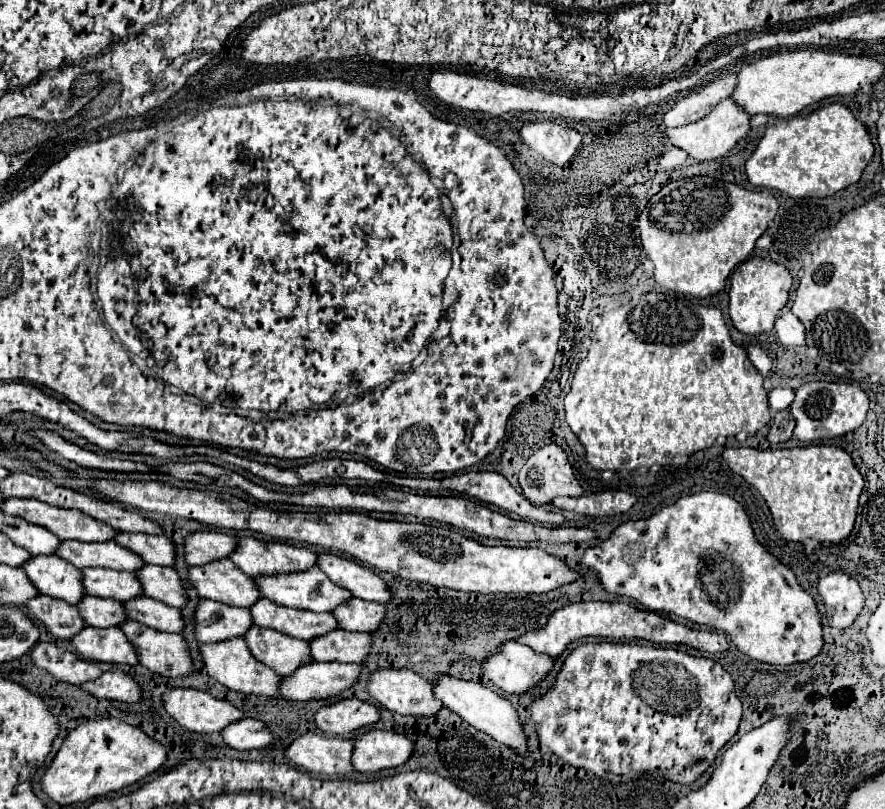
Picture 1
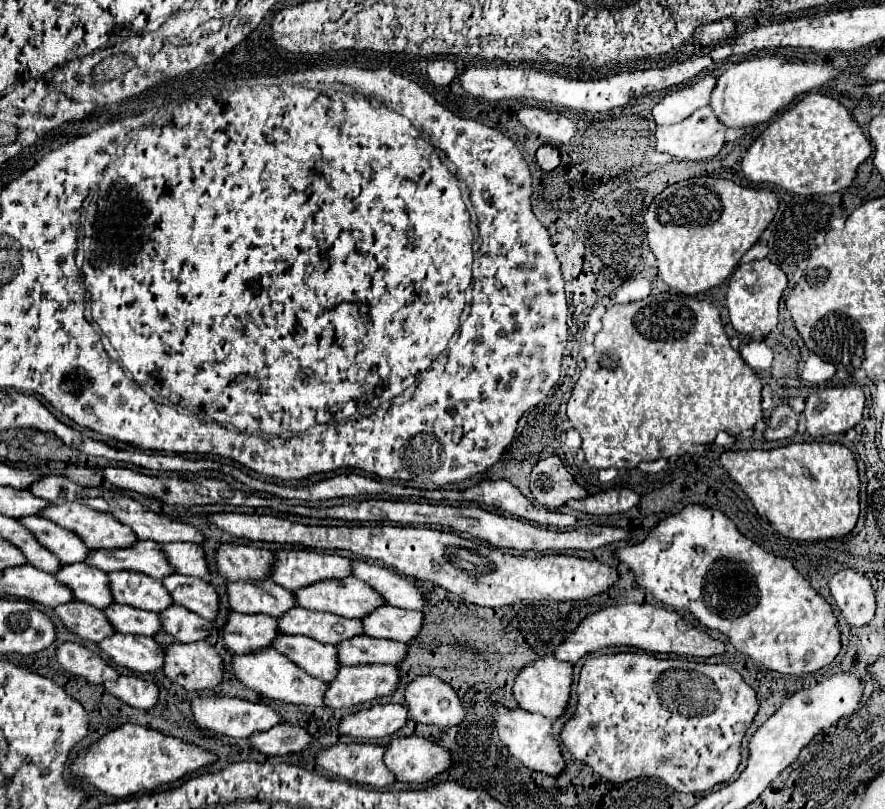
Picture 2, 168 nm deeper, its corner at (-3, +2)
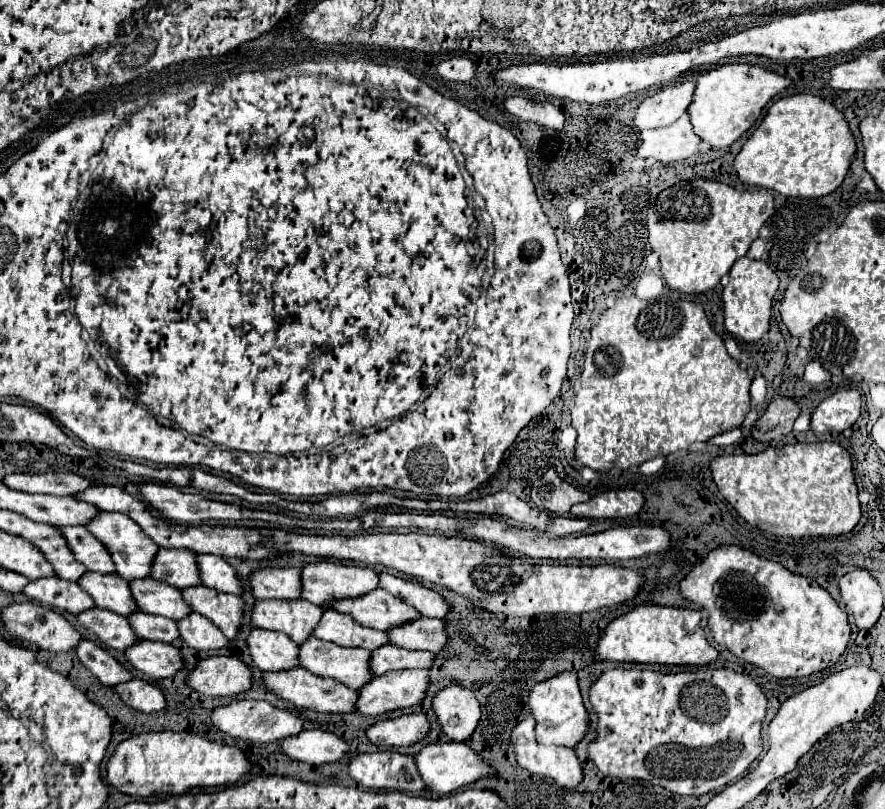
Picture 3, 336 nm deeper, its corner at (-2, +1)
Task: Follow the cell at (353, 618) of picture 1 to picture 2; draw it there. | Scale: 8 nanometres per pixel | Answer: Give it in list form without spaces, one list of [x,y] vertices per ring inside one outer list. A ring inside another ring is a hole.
[[[382,605],[380,609],[374,609],[366,617],[362,617],[364,633],[370,637],[384,637],[394,641],[410,641],[414,633],[418,633],[422,623],[420,611],[408,611],[398,609],[392,605]]]

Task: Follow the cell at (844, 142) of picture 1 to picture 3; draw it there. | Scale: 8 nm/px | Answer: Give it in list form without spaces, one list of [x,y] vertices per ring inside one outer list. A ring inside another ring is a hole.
[[[795,94],[777,100],[761,124],[743,144],[733,166],[747,186],[775,190],[783,196],[821,198],[843,182],[857,146],[843,114],[813,94]]]

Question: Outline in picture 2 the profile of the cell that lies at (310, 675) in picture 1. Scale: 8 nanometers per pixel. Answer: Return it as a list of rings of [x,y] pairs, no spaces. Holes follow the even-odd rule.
[[[340,665],[336,677],[328,683],[324,705],[338,709],[390,695],[398,685],[394,665]]]

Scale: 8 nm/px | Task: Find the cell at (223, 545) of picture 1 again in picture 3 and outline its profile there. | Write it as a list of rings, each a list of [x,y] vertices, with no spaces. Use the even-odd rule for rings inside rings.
[[[261,568],[251,574],[251,588],[257,600],[299,600],[301,570],[299,568]]]

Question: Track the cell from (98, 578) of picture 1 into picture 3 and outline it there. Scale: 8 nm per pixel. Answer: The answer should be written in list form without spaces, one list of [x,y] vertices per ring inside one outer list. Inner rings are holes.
[[[155,578],[131,582],[131,592],[133,592],[133,598],[137,600],[139,610],[143,610],[147,614],[181,620],[193,612],[191,606],[185,602],[179,588],[175,588],[167,582],[155,580]]]

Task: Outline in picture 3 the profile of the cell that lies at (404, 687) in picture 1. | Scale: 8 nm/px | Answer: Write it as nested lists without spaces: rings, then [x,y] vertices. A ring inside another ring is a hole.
[[[449,686],[441,690],[433,700],[433,710],[439,716],[443,732],[455,742],[471,738],[481,720],[481,706],[475,694],[463,686]]]

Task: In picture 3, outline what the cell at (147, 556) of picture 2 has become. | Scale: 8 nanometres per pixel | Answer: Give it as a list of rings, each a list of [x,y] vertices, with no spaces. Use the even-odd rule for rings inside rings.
[[[161,548],[157,552],[157,562],[153,564],[153,578],[169,582],[179,590],[189,586],[201,586],[199,568],[195,560],[195,552],[191,550],[175,550],[175,548]]]

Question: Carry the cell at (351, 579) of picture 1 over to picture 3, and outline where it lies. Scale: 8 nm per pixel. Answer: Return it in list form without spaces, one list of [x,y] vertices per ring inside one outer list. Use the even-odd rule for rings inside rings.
[[[381,574],[381,588],[409,602],[409,606],[417,608],[427,618],[445,618],[447,612],[451,610],[451,604],[441,594],[411,580],[401,580],[391,574]]]

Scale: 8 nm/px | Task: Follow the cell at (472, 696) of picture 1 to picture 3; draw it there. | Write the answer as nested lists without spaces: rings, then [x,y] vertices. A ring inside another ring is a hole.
[[[533,716],[525,718],[523,722],[519,722],[515,726],[511,742],[513,742],[515,756],[517,756],[517,762],[519,762],[521,768],[525,768],[525,770],[529,770],[533,774],[551,778],[551,780],[555,780],[559,786],[563,786],[567,790],[575,790],[579,786],[579,782],[583,780],[583,768],[581,768],[581,762],[579,762],[579,758],[577,758],[573,748],[559,748],[559,746],[541,746],[541,744],[537,744],[535,718]]]

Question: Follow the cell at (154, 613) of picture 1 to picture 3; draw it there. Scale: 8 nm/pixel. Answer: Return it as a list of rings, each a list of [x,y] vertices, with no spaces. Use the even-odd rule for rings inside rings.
[[[193,612],[189,618],[183,618],[181,622],[177,622],[177,626],[181,630],[181,638],[185,640],[185,644],[199,652],[219,650],[229,644],[225,634],[201,614]]]

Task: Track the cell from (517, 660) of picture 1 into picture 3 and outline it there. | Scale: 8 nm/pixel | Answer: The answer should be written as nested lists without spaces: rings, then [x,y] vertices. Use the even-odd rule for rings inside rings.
[[[559,674],[557,678],[549,678],[539,682],[529,696],[529,706],[533,718],[537,720],[537,742],[575,748],[589,732],[589,712],[583,706],[581,690],[577,684],[577,674]]]

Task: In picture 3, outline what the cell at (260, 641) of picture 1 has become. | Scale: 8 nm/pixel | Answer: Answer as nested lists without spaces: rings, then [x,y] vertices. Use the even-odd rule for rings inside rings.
[[[309,638],[299,652],[299,664],[303,668],[317,676],[335,678],[353,690],[371,682],[373,674],[369,670],[369,660],[371,652],[365,648],[333,646],[331,642],[319,638]]]

